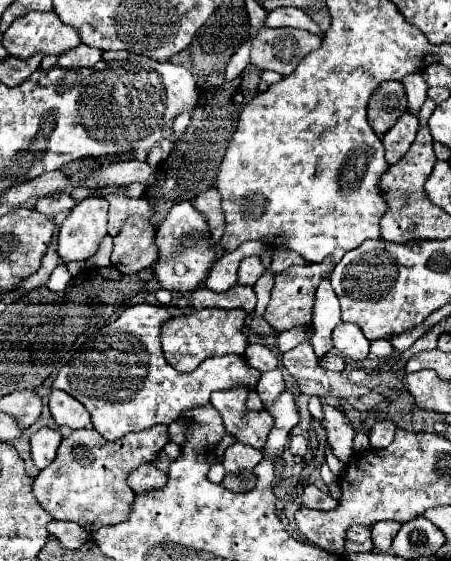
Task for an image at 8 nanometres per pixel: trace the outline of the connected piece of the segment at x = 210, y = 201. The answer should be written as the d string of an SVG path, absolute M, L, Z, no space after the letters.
M211 187L195 197L195 207L207 217L209 227L211 227L211 243L217 245L223 231L225 231L225 213L221 207L221 193L217 187Z

